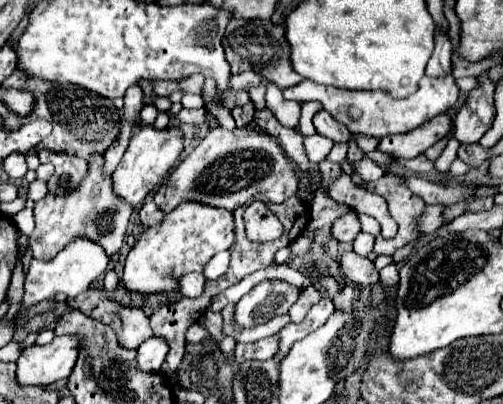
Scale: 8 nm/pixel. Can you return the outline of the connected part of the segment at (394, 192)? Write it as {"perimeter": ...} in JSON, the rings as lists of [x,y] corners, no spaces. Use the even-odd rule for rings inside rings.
{"perimeter":[[[382,176],[376,182],[368,182],[366,190],[380,194],[388,204],[390,216],[398,222],[398,234],[394,236],[394,240],[386,240],[382,236],[376,238],[374,252],[378,256],[394,254],[398,248],[406,246],[408,242],[414,242],[420,236],[420,232],[416,228],[416,218],[424,212],[424,202],[414,192],[410,192],[400,182],[400,178]]]}

